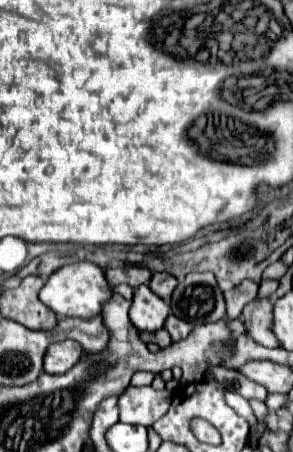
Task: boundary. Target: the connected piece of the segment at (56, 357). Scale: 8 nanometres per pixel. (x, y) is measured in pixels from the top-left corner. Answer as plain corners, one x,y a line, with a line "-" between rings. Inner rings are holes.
60,341
48,347
44,357
44,371
52,375
62,375
68,369
72,369
82,357
82,345
76,341

